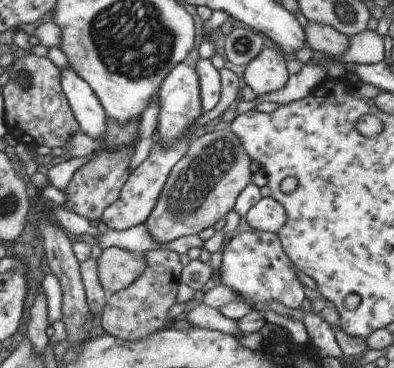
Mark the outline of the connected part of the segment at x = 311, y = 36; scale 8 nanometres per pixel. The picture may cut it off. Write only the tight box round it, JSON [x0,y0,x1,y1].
[302,22,349,57]

